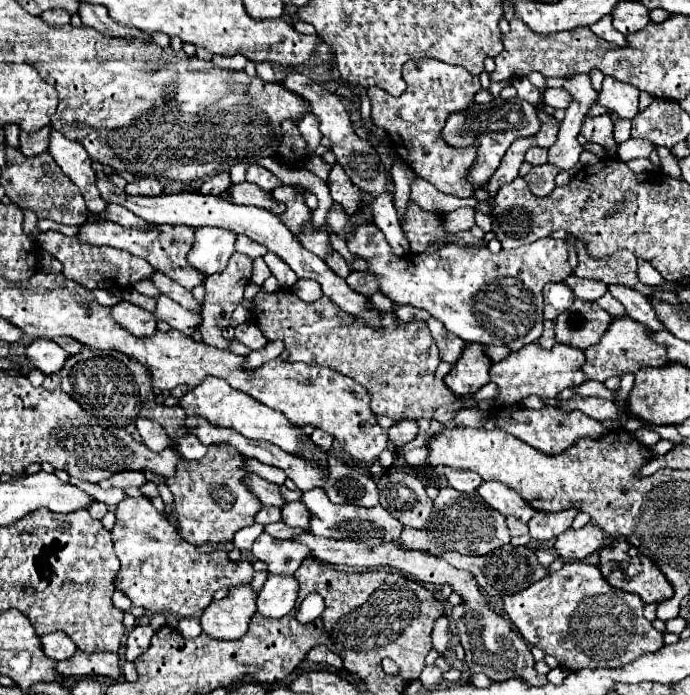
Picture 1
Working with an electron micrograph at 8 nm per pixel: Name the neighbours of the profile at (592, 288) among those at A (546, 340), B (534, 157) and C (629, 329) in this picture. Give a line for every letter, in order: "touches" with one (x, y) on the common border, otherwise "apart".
A: apart
B: apart
C: apart

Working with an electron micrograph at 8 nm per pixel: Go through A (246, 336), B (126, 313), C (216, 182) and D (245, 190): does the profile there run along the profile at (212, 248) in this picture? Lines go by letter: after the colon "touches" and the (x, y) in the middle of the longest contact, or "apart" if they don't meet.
A: apart
B: apart
C: apart
D: apart

